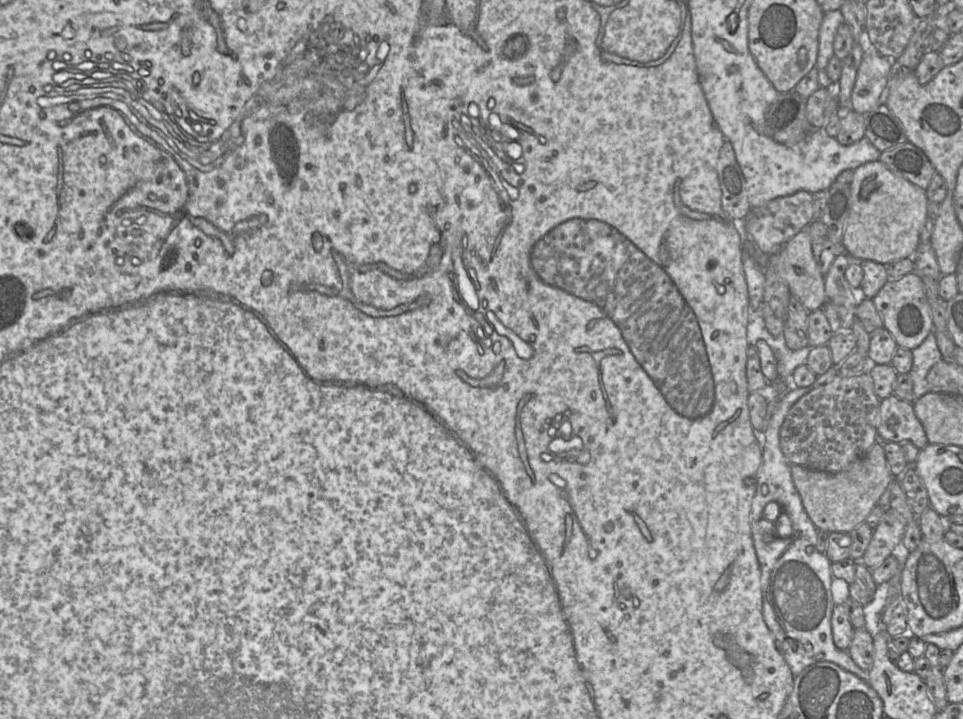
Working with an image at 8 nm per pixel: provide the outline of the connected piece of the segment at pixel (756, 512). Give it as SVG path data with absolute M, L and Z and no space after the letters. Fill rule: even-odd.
M833 364L810 386L794 387L782 397L767 421L762 436L762 463L758 470L757 490L750 512L750 530L760 569L763 618L793 678L811 664L829 661L868 683L868 671L857 666L846 650L834 644L831 625L835 606L831 591L832 562L817 549L818 529L807 514L794 485L792 464L780 448L780 428L794 403L813 389L831 382L838 374ZM781 512L787 513L792 521L792 534L788 538L776 538L777 520Z

